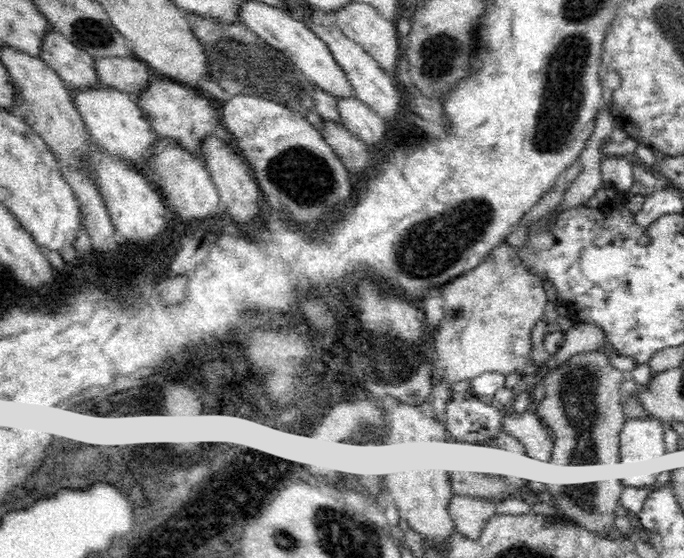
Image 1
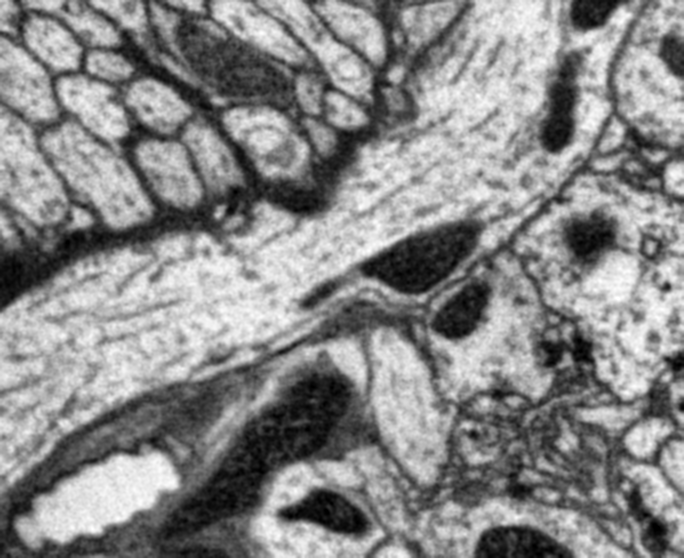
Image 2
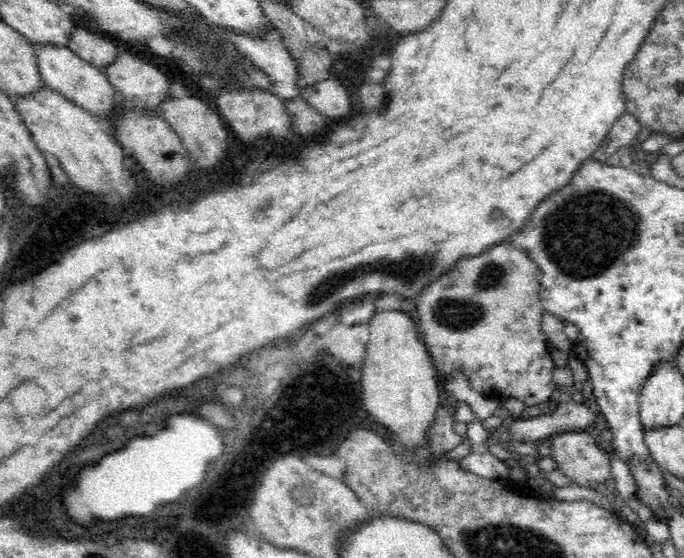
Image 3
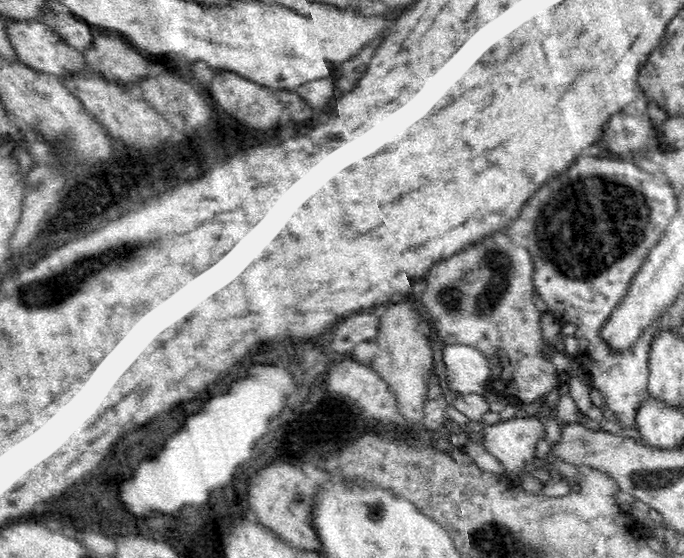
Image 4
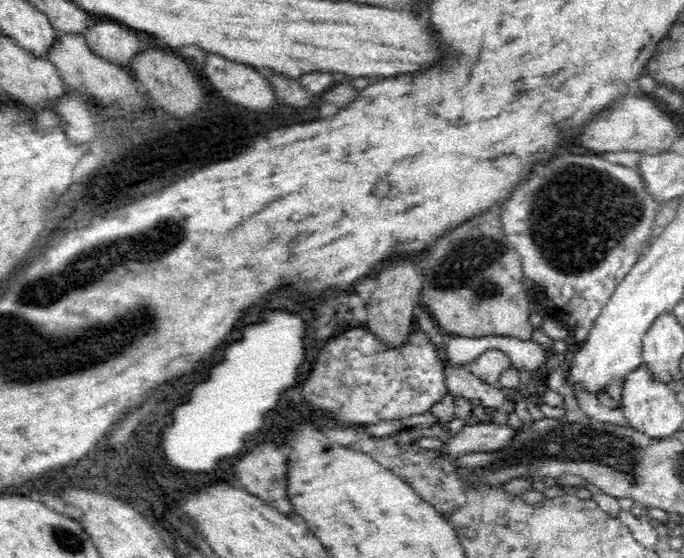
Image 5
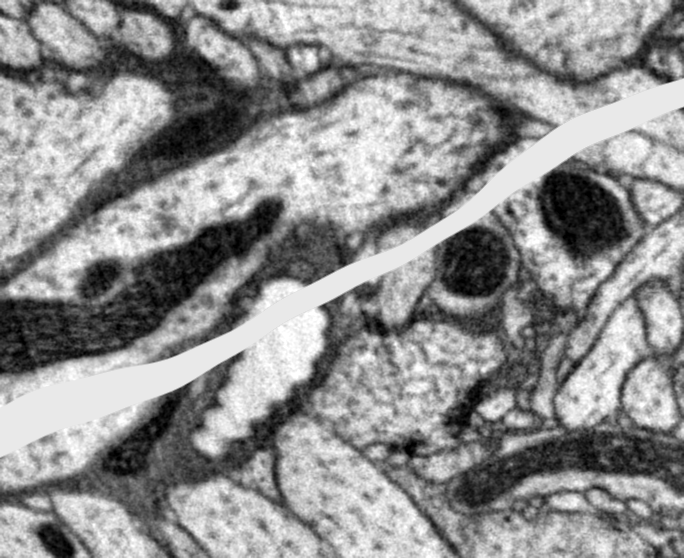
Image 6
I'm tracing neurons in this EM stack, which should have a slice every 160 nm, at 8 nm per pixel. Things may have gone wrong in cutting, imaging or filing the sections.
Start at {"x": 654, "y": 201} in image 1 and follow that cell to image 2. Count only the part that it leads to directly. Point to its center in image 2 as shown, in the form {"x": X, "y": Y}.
{"x": 681, "y": 180}

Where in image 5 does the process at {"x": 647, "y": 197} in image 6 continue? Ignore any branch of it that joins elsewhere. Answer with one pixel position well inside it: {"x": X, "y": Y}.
{"x": 666, "y": 176}

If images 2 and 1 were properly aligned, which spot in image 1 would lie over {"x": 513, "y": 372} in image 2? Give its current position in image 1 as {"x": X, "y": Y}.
{"x": 513, "y": 361}

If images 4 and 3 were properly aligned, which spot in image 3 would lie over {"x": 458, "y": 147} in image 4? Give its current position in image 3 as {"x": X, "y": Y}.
{"x": 454, "y": 148}

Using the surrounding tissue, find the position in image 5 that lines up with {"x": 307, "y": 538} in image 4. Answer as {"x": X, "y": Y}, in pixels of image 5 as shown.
{"x": 301, "y": 526}

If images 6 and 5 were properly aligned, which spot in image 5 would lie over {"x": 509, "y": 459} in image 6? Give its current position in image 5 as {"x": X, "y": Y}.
{"x": 504, "y": 450}

